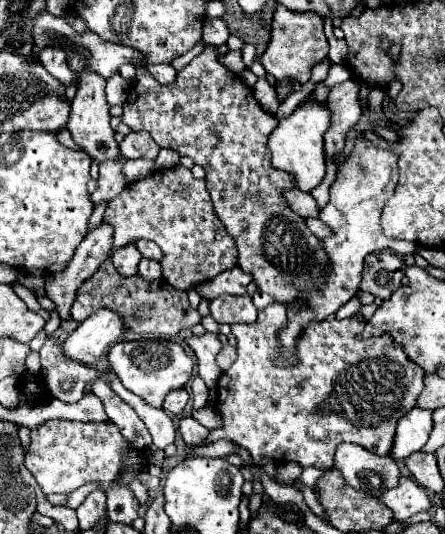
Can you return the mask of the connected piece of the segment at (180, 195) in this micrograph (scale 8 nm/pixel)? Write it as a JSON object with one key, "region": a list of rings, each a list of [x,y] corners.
{"region":[[[188,167],[158,169],[150,177],[130,183],[108,203],[104,219],[114,225],[114,249],[136,239],[154,241],[164,251],[164,259],[160,259],[162,279],[180,291],[238,265],[236,241],[224,231],[224,223],[216,219],[206,181],[196,179]]]}

